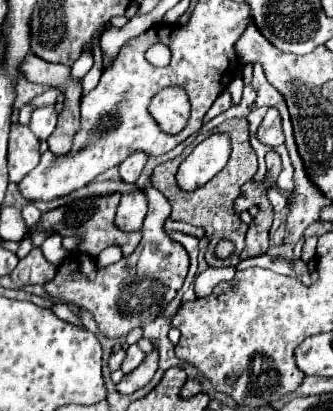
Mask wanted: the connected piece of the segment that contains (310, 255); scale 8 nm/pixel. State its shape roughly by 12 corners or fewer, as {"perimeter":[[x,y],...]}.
{"perimeter":[[317,237],[304,241],[301,259],[305,262],[316,257]]}

